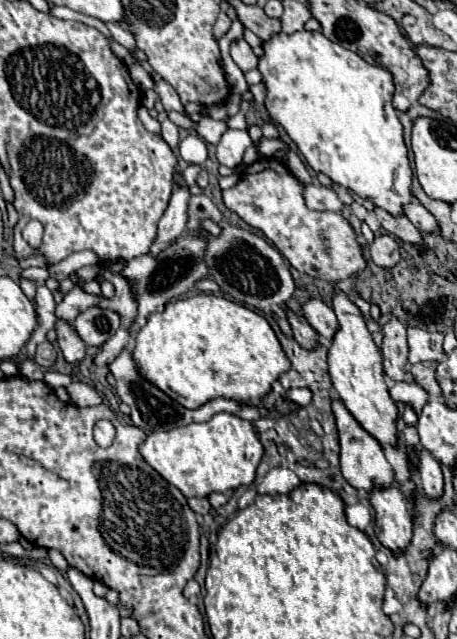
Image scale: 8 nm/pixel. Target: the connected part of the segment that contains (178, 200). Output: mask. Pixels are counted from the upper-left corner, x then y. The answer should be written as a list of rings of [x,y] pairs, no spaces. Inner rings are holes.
[[[175,175],[177,189],[173,191],[169,207],[163,213],[161,221],[159,221],[157,237],[153,239],[149,255],[159,255],[163,249],[167,249],[171,243],[175,243],[175,239],[179,239],[185,233],[185,225],[187,225],[187,201],[189,201],[191,195],[189,195],[187,187],[179,187],[179,183],[181,183],[181,177]]]

